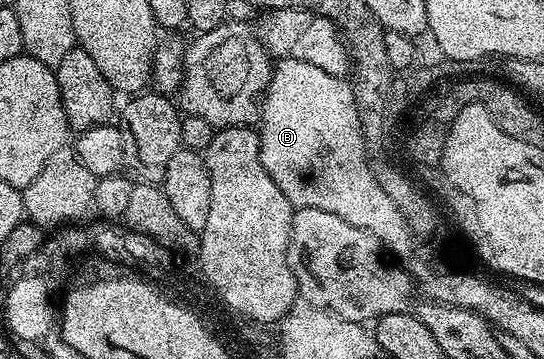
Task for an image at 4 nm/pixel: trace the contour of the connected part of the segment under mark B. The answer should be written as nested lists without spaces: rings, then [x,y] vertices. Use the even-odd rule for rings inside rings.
[[[282,59],[273,66],[270,85],[260,106],[260,155],[268,175],[284,191],[291,205],[301,207],[320,207],[340,215],[352,227],[368,229],[381,234],[382,228],[390,225],[394,213],[392,206],[381,197],[380,191],[366,183],[362,165],[362,129],[357,101],[351,82],[341,77],[328,75],[312,63],[300,59]]]

